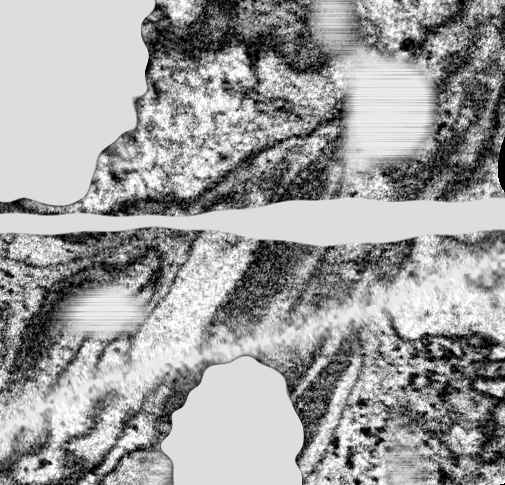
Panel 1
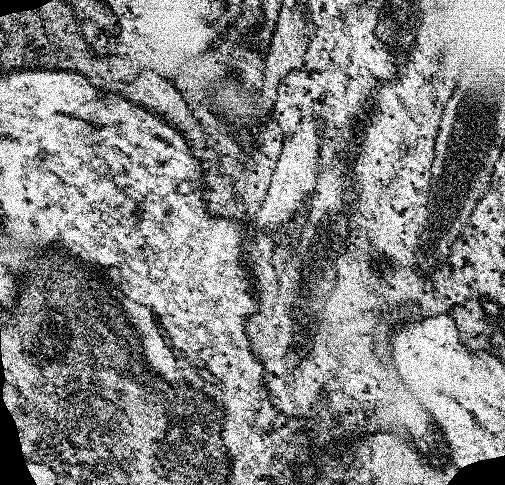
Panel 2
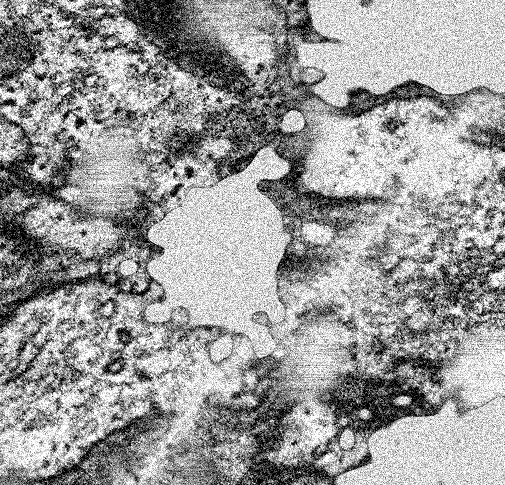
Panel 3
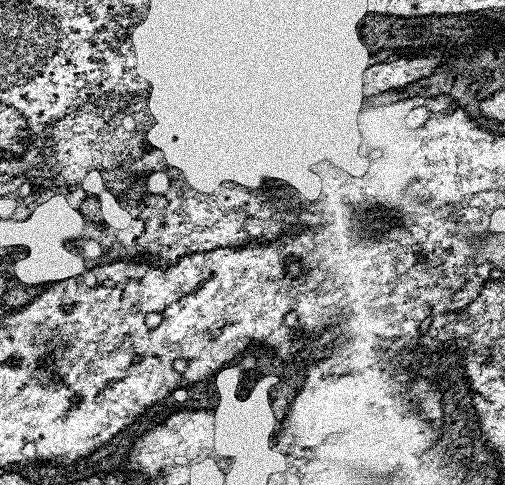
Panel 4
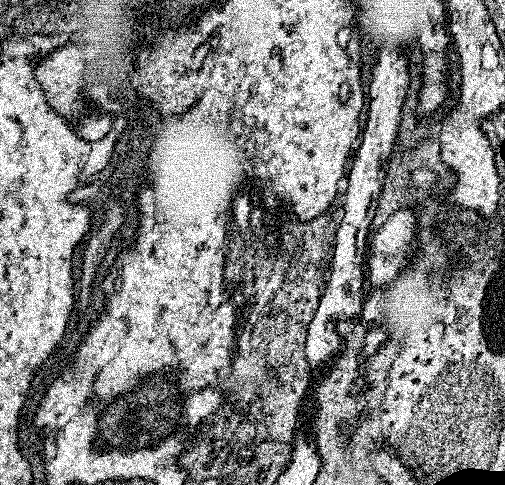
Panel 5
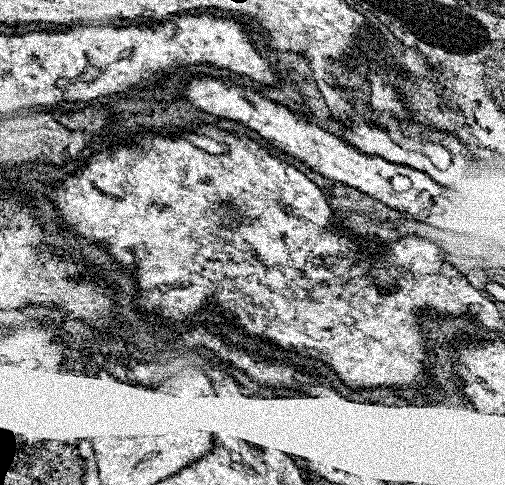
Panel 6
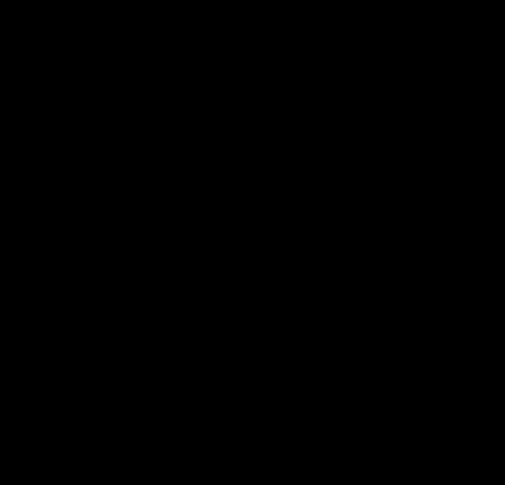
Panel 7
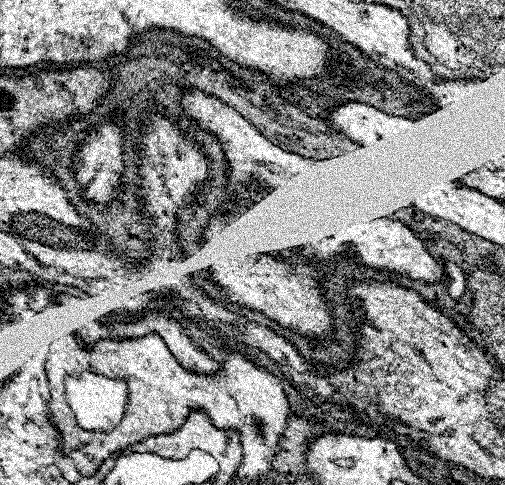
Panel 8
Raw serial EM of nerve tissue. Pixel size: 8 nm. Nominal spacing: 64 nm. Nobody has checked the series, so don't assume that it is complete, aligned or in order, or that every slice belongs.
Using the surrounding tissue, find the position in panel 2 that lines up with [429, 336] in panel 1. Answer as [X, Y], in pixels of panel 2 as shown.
[458, 352]

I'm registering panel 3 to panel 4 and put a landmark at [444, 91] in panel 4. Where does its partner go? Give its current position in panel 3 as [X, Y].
[422, 98]

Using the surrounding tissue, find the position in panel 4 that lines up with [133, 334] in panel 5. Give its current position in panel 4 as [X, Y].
[135, 350]

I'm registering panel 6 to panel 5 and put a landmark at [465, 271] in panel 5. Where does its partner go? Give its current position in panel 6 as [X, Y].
[397, 50]

